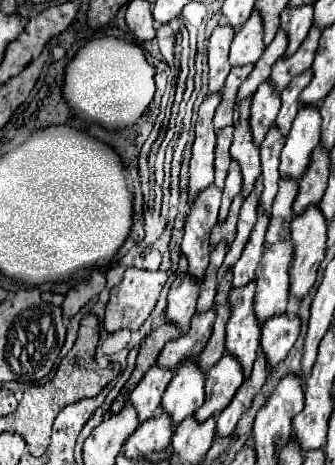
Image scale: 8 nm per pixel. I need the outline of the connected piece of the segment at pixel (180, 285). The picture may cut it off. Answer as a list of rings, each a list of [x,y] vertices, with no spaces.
[[[180,254],[180,266],[176,270],[176,280],[170,286],[168,292],[168,308],[166,308],[166,320],[174,322],[182,334],[188,332],[190,320],[196,312],[196,300],[200,294],[200,280],[194,280],[188,274],[188,260],[184,254]]]

